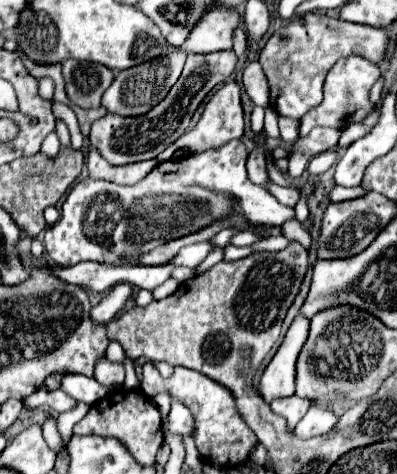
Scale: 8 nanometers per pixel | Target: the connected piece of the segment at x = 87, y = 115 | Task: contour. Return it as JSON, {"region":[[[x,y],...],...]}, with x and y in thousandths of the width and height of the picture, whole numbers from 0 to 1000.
{"region":[[[252,224],[252,228],[242,228],[242,232],[186,232],[186,236],[191,236],[191,245],[196,245],[196,262],[202,262],[202,278],[212,283],[212,291],[222,291],[232,257],[272,241],[272,232],[267,232],[267,228],[257,228],[257,224]]]}

